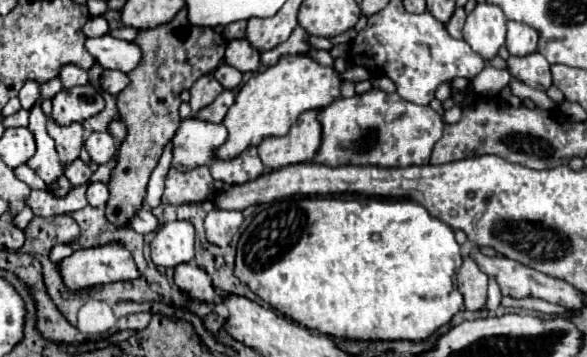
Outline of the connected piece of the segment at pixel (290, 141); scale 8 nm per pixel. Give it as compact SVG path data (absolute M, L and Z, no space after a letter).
M319 110L303 112L285 136L265 138L259 144L261 162L271 170L279 170L289 164L311 160L321 142L321 124L317 122L317 112Z

